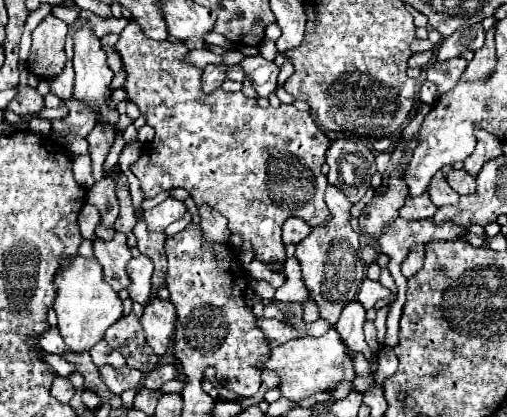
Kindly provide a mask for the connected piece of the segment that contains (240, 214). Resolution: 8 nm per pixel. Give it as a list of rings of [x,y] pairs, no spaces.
[[[129,21],[121,31],[115,51],[121,55],[123,69],[127,73],[123,85],[127,101],[133,101],[145,117],[145,123],[155,129],[155,139],[143,147],[141,157],[131,165],[131,171],[141,181],[141,189],[147,199],[173,187],[189,191],[197,205],[209,203],[227,217],[229,231],[239,233],[243,241],[249,241],[255,249],[255,259],[261,263],[271,263],[273,259],[281,263],[285,261],[281,227],[287,219],[299,217],[309,223],[309,227],[319,227],[331,217],[323,201],[327,177],[321,173],[329,139],[307,111],[297,111],[293,105],[261,109],[255,99],[245,97],[241,91],[225,93],[223,89],[217,89],[205,95],[201,89],[201,69],[183,61],[187,47],[171,41],[153,41],[143,35],[135,21]]]

